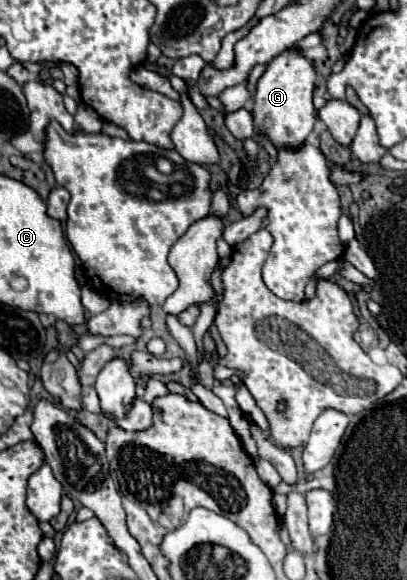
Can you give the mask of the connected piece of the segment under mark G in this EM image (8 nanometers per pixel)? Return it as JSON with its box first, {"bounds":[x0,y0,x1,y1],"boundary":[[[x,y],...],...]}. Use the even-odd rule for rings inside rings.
{"bounds":[253,47,317,147],"boundary":[[[289,47],[267,65],[261,75],[253,99],[253,117],[261,133],[265,133],[275,147],[299,147],[315,125],[315,107],[313,107],[313,89],[315,89],[317,71],[313,61],[309,61],[299,47]]]}

